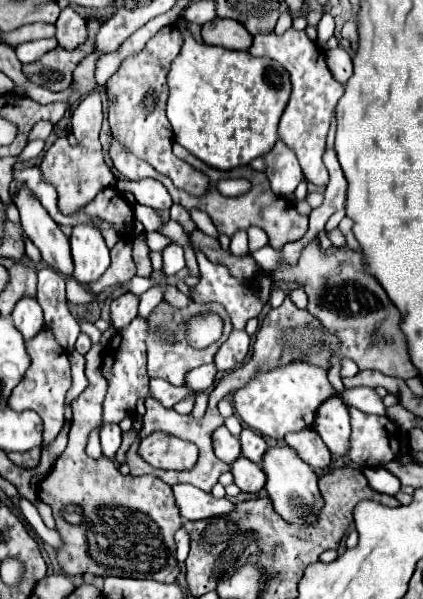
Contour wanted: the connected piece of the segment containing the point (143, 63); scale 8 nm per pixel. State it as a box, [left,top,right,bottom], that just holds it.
[107,25,207,195]

